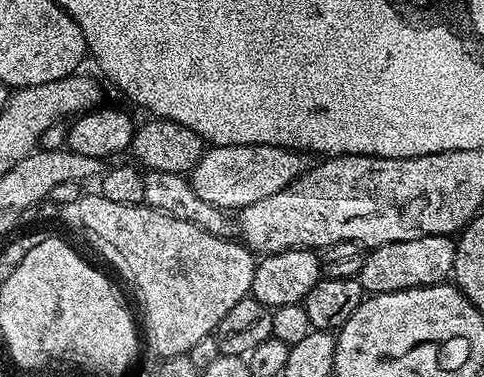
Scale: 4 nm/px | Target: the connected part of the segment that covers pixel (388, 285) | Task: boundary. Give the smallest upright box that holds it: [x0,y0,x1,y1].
[359,234,457,295]

